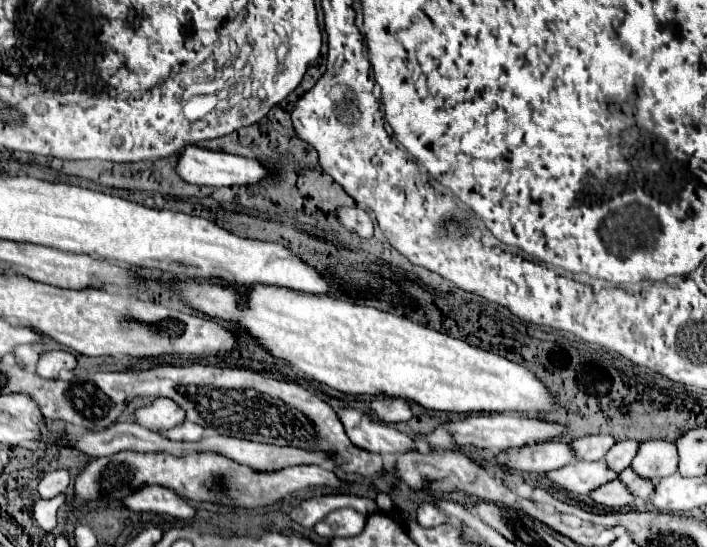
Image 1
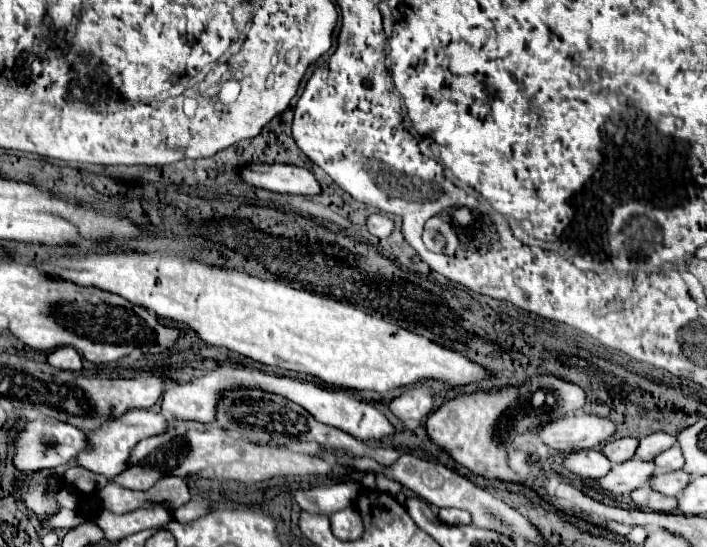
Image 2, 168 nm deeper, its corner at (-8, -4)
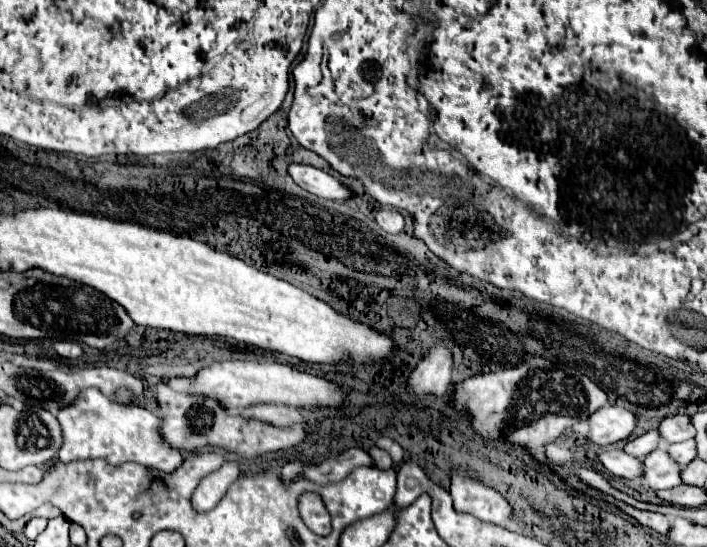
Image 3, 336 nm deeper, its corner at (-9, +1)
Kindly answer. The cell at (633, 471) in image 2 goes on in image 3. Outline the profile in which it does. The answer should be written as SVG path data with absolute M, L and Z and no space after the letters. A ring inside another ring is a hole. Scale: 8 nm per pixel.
M661 448L649 452L649 456L643 456L645 464L645 476L641 476L641 482L651 490L663 490L663 488L675 488L681 484L679 472L681 466L675 464L675 460Z

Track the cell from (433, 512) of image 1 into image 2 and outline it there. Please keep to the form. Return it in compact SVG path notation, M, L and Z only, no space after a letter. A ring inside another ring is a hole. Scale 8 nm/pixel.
M440 509L438 513L440 521L448 523L448 525L460 525L460 523L472 523L470 513L462 511L462 509Z

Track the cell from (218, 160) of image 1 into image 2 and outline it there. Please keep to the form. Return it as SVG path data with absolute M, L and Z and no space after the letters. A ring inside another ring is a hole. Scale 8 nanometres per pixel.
M250 163L244 167L242 177L254 187L262 187L278 193L296 193L308 197L322 193L322 187L316 181L314 173L306 167L284 165L284 163L274 163L274 165Z

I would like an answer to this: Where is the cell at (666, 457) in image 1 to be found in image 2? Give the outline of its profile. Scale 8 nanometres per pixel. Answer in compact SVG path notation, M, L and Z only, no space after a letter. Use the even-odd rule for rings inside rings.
M678 445L660 453L660 457L656 457L654 461L660 471L676 471L676 469L682 469L682 465L684 465L684 457L682 457L682 451L678 449Z

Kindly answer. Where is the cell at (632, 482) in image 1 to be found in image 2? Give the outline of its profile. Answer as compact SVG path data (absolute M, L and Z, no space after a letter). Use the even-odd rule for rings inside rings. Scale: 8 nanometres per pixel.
M680 469L680 471L670 471L670 473L658 473L652 479L652 487L668 497L680 497L688 481L690 481L690 475L684 469Z

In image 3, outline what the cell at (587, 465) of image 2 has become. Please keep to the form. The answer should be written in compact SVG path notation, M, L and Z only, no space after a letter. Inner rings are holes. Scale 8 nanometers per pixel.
M603 450L603 452L599 452L599 462L613 476L627 478L627 480L635 480L641 476L641 460L629 456L623 450Z

